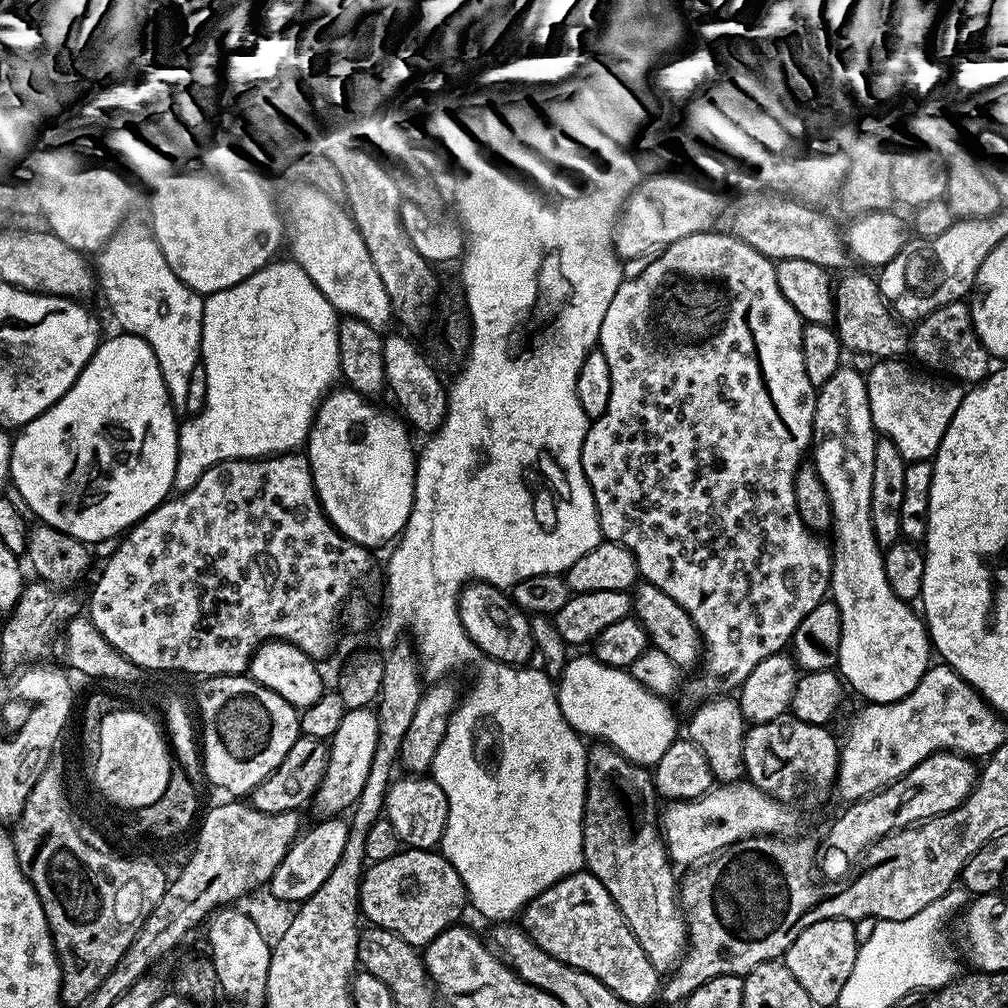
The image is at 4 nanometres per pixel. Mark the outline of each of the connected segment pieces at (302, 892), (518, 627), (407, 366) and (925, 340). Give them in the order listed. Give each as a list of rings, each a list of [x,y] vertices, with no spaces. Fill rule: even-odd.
[[[324,818],[321,824],[316,824],[312,829],[305,831],[296,837],[296,841],[288,848],[288,852],[282,858],[278,870],[274,870],[270,881],[270,893],[274,898],[287,902],[303,902],[309,900],[330,878],[330,870],[338,866],[342,858],[342,850],[346,850],[346,838],[350,827],[347,819]]]
[[[469,582],[461,587],[456,602],[462,626],[468,637],[477,644],[485,656],[509,666],[524,666],[536,652],[529,613],[512,603],[507,591],[495,588],[492,584]]]
[[[384,336],[384,365],[388,379],[387,391],[396,395],[396,404],[401,408],[403,419],[413,429],[425,434],[437,432],[442,426],[448,409],[446,384],[436,377],[432,364],[420,353],[420,348],[404,336]]]
[[[955,300],[946,306],[938,306],[930,314],[915,321],[910,332],[910,356],[920,364],[925,364],[927,371],[932,374],[942,374],[956,382],[975,386],[989,375],[990,357],[986,346],[978,338],[972,309],[964,300]]]

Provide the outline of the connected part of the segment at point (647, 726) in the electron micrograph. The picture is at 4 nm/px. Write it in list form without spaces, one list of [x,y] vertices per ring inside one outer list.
[[[573,655],[564,665],[555,689],[562,714],[572,729],[579,732],[581,737],[593,736],[593,741],[609,744],[611,748],[623,754],[631,764],[654,766],[658,758],[662,758],[662,754],[666,754],[666,750],[670,750],[672,743],[678,739],[676,716],[668,705],[669,701],[637,682],[628,670],[606,666],[598,662],[595,655]]]

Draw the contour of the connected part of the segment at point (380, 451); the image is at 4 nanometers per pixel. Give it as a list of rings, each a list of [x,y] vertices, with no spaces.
[[[336,386],[320,401],[320,405],[316,408],[316,416],[312,419],[312,429],[308,431],[306,455],[310,462],[312,481],[316,487],[316,497],[320,499],[320,506],[324,509],[325,516],[328,517],[330,523],[340,532],[340,535],[354,541],[355,544],[361,544],[363,548],[369,550],[380,548],[383,544],[389,543],[388,545],[391,545],[399,537],[410,518],[412,500],[416,496],[416,461],[418,456],[415,451],[412,453],[412,440],[408,437],[408,432],[410,433],[409,425],[399,415],[396,416],[391,416],[390,413],[383,412],[376,405],[376,402],[373,402],[369,397],[363,396],[361,392],[356,392],[353,388],[347,386]]]

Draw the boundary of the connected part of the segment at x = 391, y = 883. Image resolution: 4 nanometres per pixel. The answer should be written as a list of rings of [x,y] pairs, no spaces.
[[[405,847],[390,858],[369,863],[360,878],[359,911],[363,919],[371,927],[398,934],[418,950],[453,927],[468,907],[468,891],[458,878],[458,870],[436,850]]]

